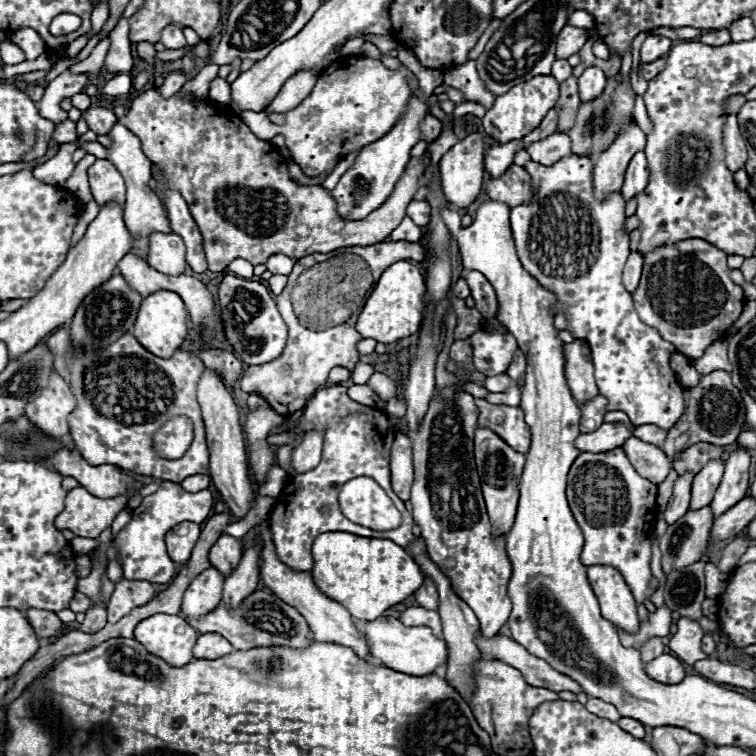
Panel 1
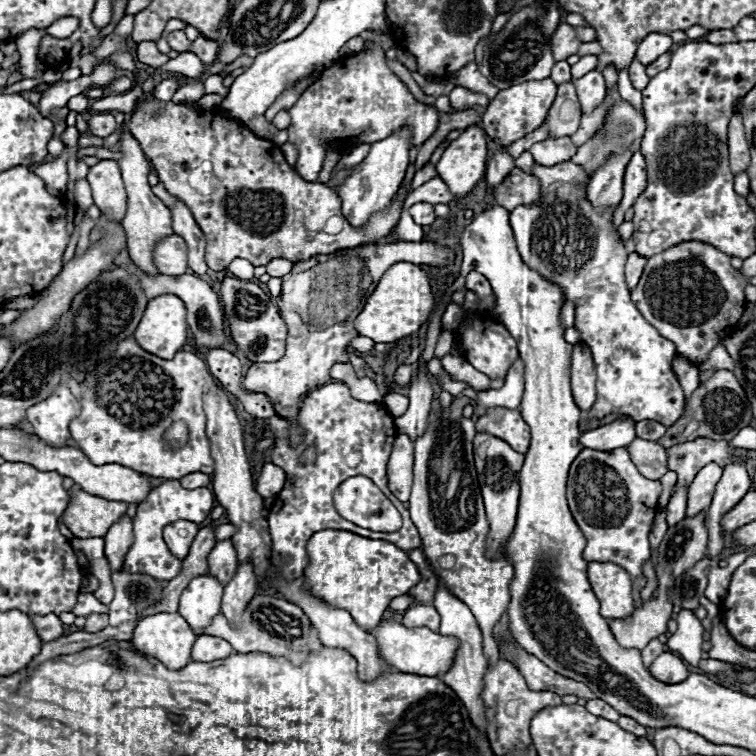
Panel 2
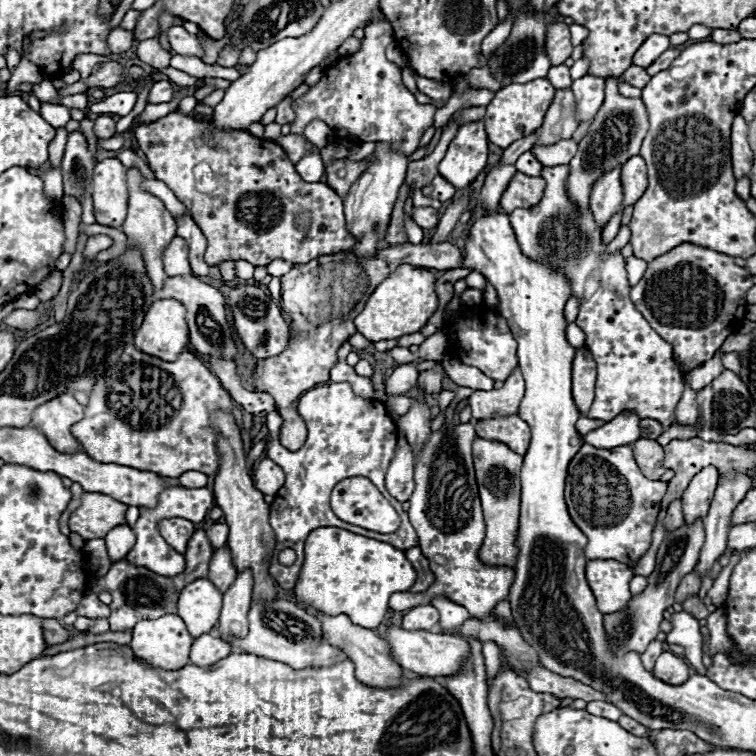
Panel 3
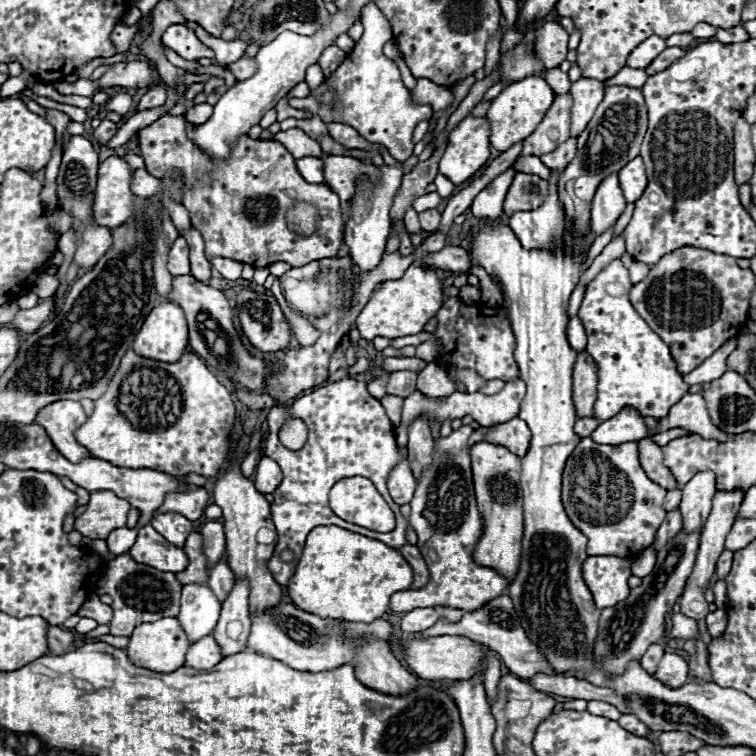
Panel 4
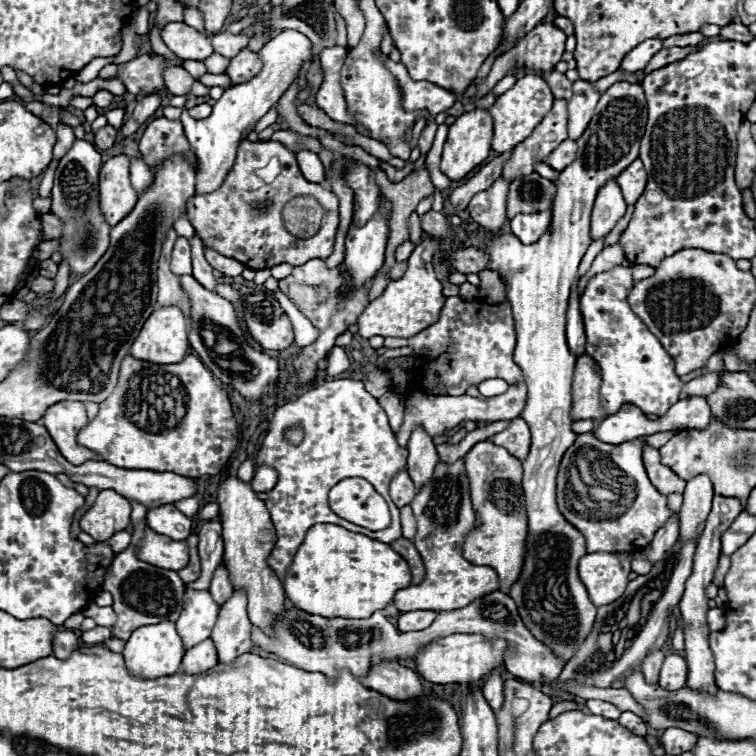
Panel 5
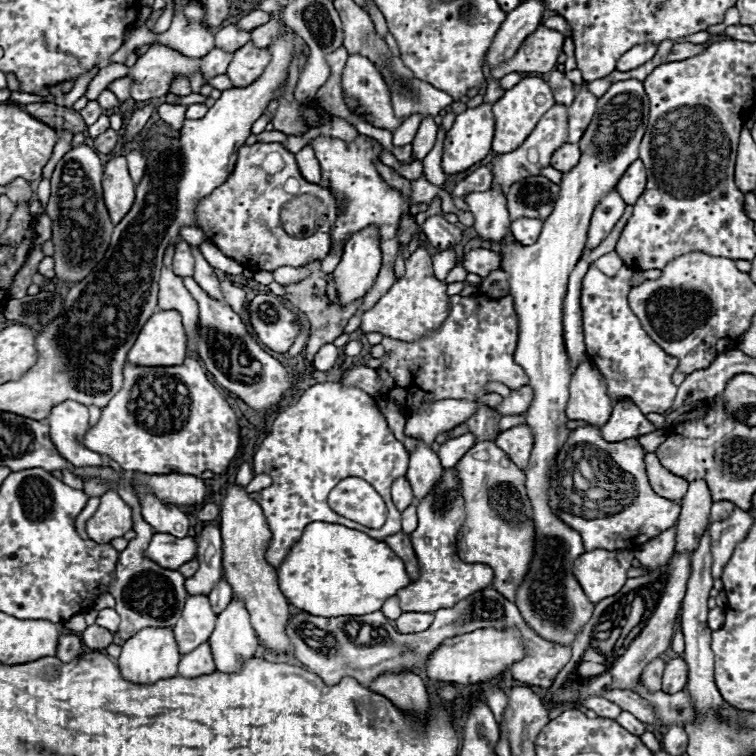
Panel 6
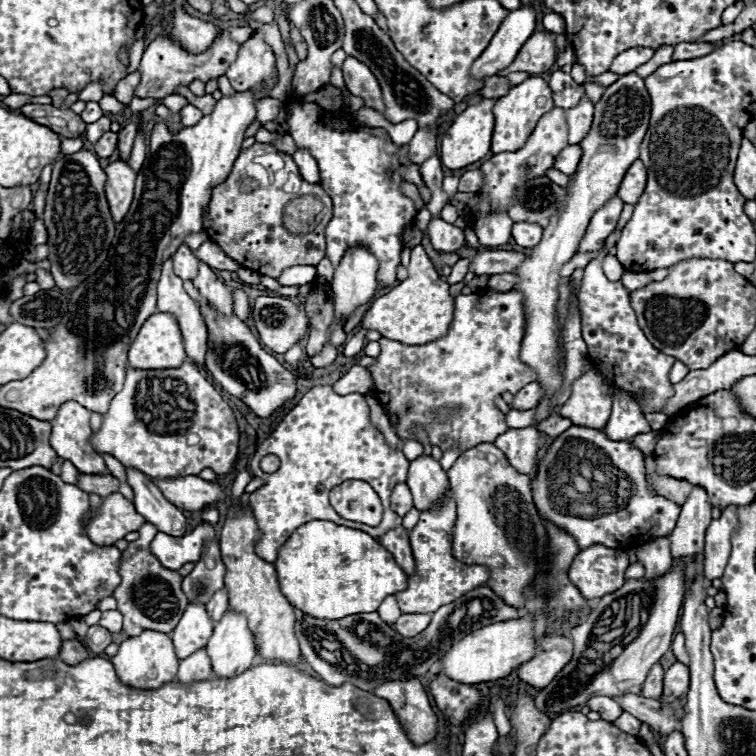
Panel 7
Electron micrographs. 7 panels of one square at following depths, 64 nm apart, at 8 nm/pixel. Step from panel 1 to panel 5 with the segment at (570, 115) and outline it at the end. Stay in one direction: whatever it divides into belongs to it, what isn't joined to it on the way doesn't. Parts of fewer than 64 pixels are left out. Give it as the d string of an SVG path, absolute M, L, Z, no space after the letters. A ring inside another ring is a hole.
M554 100L552 110L544 120L534 128L534 132L514 148L514 154L508 158L502 178L508 182L520 178L520 174L532 174L534 162L544 162L544 158L568 138L568 100Z

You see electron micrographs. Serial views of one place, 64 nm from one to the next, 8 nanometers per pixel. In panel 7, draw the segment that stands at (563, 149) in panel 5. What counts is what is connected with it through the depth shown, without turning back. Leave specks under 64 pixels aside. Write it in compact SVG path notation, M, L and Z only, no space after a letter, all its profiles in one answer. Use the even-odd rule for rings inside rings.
M570 144L566 146L558 156L556 156L556 162L554 162L554 168L564 172L564 174L572 174L572 170L576 170L578 162L582 158L582 150L578 144Z

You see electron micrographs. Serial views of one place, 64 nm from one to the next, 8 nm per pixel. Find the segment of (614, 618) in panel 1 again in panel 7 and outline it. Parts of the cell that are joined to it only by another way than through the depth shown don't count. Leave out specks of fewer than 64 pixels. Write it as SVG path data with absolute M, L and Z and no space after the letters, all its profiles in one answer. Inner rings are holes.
M606 546L584 548L570 566L570 580L584 598L602 598L624 584L624 572L630 566L628 554Z

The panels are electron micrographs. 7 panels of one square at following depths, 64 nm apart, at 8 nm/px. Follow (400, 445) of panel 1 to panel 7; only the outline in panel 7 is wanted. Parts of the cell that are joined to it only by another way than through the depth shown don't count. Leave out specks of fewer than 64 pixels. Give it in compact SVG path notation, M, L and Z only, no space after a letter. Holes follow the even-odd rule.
M396 484L392 490L392 510L400 516L404 516L412 508L412 494L406 484Z

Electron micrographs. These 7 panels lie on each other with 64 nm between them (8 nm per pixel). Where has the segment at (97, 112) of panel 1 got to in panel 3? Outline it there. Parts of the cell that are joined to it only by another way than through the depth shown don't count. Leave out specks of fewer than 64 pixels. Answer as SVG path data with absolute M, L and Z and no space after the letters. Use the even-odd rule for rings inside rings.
M98 116L94 120L94 134L98 138L110 138L110 136L114 136L114 126L116 126L116 122L112 120L112 116Z

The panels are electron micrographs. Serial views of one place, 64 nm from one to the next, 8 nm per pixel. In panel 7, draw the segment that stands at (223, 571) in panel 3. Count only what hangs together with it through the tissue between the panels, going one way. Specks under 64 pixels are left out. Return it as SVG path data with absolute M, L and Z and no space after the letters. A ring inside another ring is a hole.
M226 588L218 590L218 592L208 600L206 610L208 610L210 618L212 618L214 622L218 622L218 620L222 618L222 614L228 610L228 590L226 590Z

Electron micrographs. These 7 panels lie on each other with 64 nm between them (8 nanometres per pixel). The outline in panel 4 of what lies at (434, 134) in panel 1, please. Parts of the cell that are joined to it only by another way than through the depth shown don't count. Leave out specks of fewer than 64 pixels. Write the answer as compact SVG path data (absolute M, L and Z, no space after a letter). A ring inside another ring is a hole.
M368 4L362 10L362 26L364 26L364 34L356 42L354 50L330 74L330 78L326 78L312 92L312 96L318 100L318 106L320 106L316 114L324 122L340 122L340 124L352 126L354 130L360 132L362 138L366 138L368 142L378 142L386 146L396 160L404 162L406 158L412 156L412 150L414 150L414 142L412 142L414 128L422 120L432 118L432 106L422 106L412 102L410 90L404 88L400 80L398 66L384 56L382 48L386 42L393 40L393 33L390 22L374 4ZM328 90L334 92L334 102L340 104L338 112L334 104L324 104L320 100ZM306 156L296 161L296 167L306 182L324 182L322 160L319 157Z

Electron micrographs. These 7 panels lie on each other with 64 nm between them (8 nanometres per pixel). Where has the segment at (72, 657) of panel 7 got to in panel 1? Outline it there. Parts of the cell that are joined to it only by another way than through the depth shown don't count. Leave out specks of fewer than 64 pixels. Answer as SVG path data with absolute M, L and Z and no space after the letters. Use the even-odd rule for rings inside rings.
M28 608L24 610L28 622L32 624L34 632L40 636L40 638L50 638L50 636L56 636L60 634L62 630L62 622L60 618L54 614L54 612L48 612L48 610L38 610L38 608Z

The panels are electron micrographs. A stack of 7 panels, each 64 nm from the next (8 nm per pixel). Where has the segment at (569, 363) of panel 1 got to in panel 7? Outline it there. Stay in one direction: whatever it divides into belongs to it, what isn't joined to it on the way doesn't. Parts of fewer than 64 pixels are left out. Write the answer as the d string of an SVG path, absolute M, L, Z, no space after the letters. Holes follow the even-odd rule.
M586 370L572 382L572 394L560 408L560 416L570 418L574 426L604 430L612 410L608 390L610 386L598 370Z

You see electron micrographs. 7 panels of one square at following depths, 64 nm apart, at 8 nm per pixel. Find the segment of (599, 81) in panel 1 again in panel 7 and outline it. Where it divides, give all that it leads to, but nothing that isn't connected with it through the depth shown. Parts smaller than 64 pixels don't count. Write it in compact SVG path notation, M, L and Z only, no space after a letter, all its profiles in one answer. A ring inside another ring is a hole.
M584 96L574 108L566 110L568 128L570 128L570 136L568 136L570 144L580 144L582 138L588 134L592 124L592 114L594 114L594 104L588 96Z

